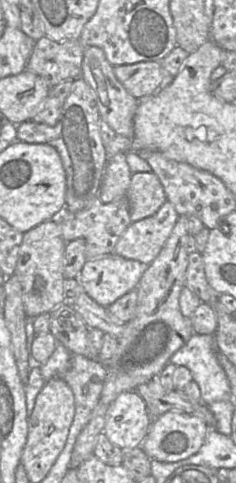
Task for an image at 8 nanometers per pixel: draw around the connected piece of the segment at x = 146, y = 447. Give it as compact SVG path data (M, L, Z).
M168 411L152 421L142 449L151 460L177 462L194 455L208 431L209 426L201 418Z

